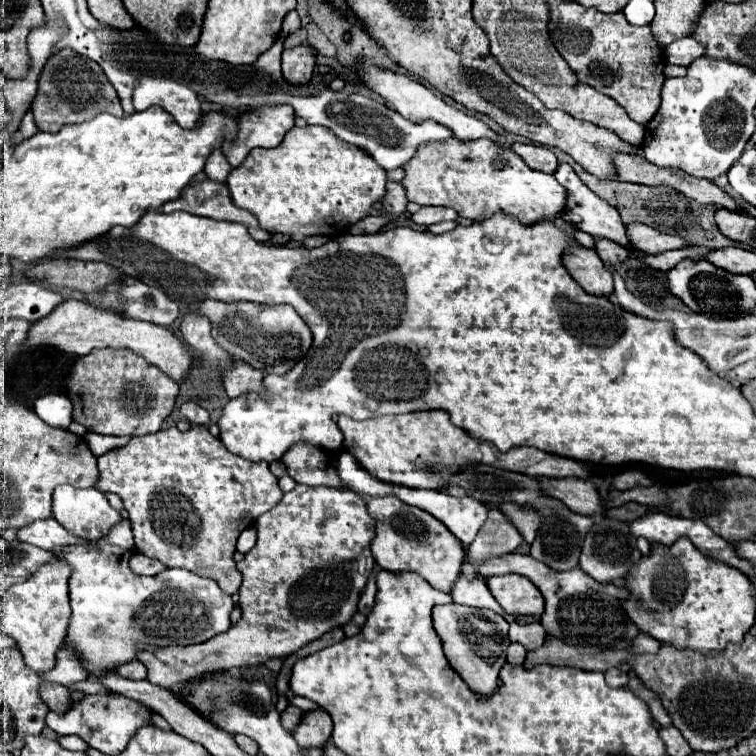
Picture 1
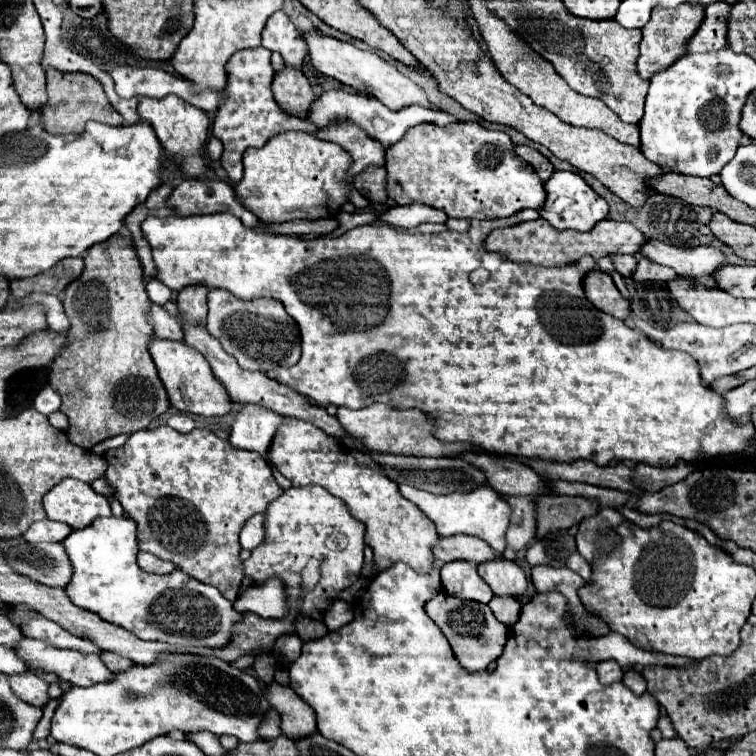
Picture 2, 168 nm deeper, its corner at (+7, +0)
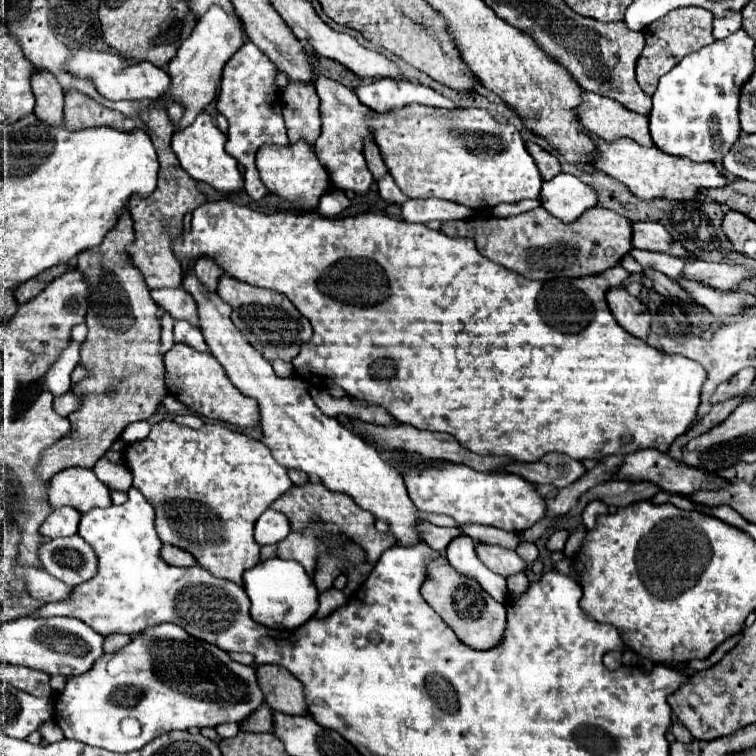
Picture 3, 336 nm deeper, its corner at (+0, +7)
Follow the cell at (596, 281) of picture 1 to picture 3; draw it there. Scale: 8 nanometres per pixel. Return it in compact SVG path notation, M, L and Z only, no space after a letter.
M625 288L609 290L607 302L619 326L623 326L635 338L647 340L649 330L651 330L651 316L645 304L633 298Z

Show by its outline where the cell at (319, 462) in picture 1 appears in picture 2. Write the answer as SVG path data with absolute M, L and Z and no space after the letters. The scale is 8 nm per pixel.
M292 417L284 419L270 445L270 459L292 485L320 485L348 505L354 517L366 525L366 545L374 551L378 573L398 561L410 565L418 573L430 573L436 567L432 549L440 535L434 523L414 503L400 495L394 481L358 465L350 451L342 449L334 437L316 429L316 425Z

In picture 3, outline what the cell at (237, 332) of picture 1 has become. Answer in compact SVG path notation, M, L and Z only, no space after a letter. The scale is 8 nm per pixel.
M221 276L217 292L221 298L231 304L231 320L233 324L243 332L243 336L255 346L263 356L273 362L277 358L281 360L293 360L299 354L299 348L303 342L309 342L313 336L309 320L291 304L291 300L279 292L257 288L245 282L239 282L231 276Z

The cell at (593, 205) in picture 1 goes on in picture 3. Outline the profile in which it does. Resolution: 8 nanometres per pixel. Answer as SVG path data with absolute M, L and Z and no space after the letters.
M557 174L553 180L543 182L539 202L561 222L575 222L587 208L597 204L595 192L579 182L573 174Z

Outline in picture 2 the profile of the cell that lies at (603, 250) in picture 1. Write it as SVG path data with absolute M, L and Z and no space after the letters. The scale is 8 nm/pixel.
M620 253L618 255L610 255L610 259L614 263L614 269L624 277L630 277L634 273L634 269L636 269L636 263L638 263L634 255L620 255Z

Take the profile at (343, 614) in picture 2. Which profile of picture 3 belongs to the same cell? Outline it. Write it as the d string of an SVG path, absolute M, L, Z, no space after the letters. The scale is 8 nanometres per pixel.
M329 588L325 592L321 592L319 596L319 610L315 614L315 618L325 618L329 616L335 608L347 604L347 596L341 592L341 590L335 590L335 588Z

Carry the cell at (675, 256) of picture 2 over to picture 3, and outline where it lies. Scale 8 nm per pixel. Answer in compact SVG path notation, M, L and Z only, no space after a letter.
M631 222L631 228L633 228L633 248L687 258L687 250L683 250L683 246L679 246L679 242L675 242L659 222Z

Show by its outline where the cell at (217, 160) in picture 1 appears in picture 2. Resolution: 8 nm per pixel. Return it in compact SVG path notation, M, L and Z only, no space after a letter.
M212 137L208 141L208 145L206 145L206 153L208 153L210 161L220 161L220 157L222 157L222 143L216 137Z

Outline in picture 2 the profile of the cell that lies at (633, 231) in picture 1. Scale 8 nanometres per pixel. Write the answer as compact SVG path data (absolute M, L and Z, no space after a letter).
M536 219L536 221L520 223L516 227L492 231L486 239L486 249L498 251L498 253L506 255L508 259L520 261L520 263L532 261L536 265L566 265L566 263L574 263L576 259L580 259L580 255L592 255L594 259L604 257L604 255L612 255L612 253L638 255L646 241L648 241L646 235L640 233L628 221L604 219L592 231L580 233L580 231L572 231L572 229L560 231L560 229L552 227L546 219Z

